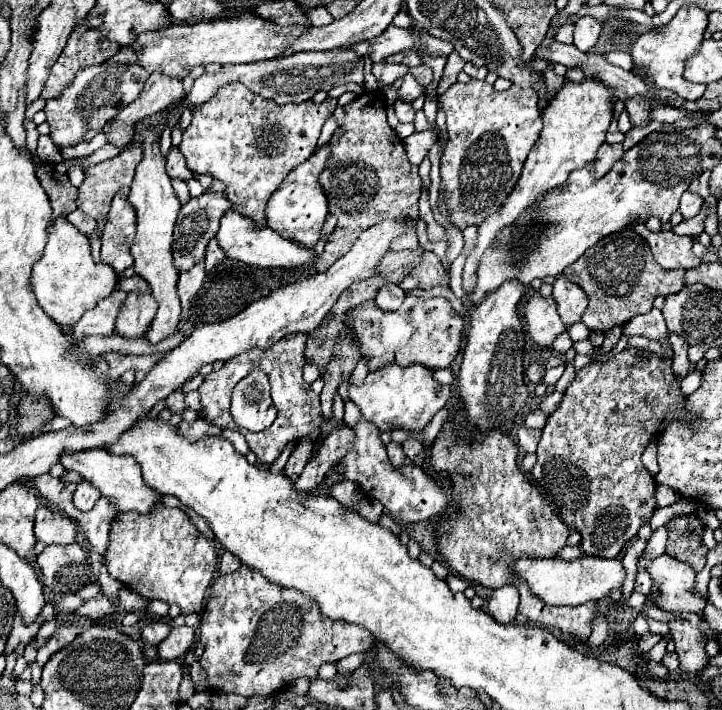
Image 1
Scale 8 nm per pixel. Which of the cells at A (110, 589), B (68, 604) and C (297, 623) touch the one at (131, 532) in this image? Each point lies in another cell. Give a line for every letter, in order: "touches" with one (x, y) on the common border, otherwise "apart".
A: touches (113, 577)
B: apart
C: touches (207, 592)

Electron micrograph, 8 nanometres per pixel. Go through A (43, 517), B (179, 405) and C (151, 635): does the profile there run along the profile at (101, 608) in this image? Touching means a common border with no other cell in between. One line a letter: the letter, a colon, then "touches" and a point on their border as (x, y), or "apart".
A: apart
B: apart
C: apart

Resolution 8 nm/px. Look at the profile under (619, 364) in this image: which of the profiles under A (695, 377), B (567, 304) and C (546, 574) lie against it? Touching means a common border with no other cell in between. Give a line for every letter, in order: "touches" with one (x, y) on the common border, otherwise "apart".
A: touches (681, 390)
B: apart
C: touches (598, 555)

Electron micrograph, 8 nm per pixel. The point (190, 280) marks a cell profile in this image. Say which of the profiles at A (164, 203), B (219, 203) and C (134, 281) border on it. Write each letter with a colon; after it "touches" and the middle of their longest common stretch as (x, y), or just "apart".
A: touches (177, 293)
B: touches (191, 266)
C: apart

